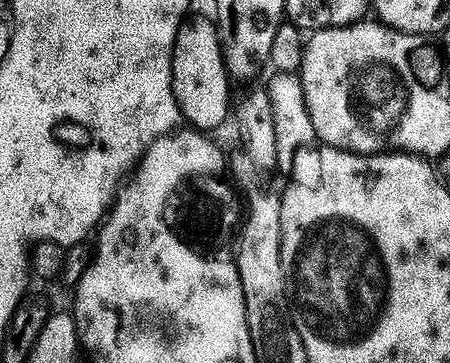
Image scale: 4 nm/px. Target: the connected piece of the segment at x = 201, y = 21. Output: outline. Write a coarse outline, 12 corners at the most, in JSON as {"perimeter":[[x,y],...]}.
{"perimeter":[[182,21],[172,90],[210,92],[210,134],[232,116],[218,25]]}

